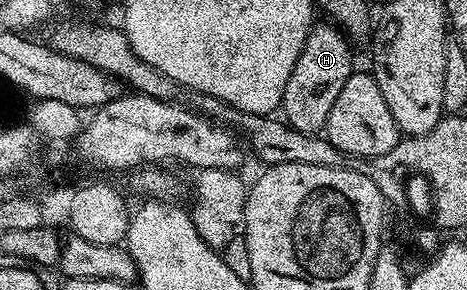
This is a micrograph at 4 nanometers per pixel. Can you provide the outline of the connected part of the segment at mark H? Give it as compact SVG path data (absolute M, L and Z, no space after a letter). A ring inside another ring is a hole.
M314 24L307 35L307 43L303 43L303 51L295 63L295 71L291 71L291 79L287 79L279 106L280 112L285 112L283 117L288 125L303 133L320 134L324 130L331 107L335 107L335 99L339 99L339 91L343 91L343 83L355 72L354 46L349 38L336 25L324 24Z

